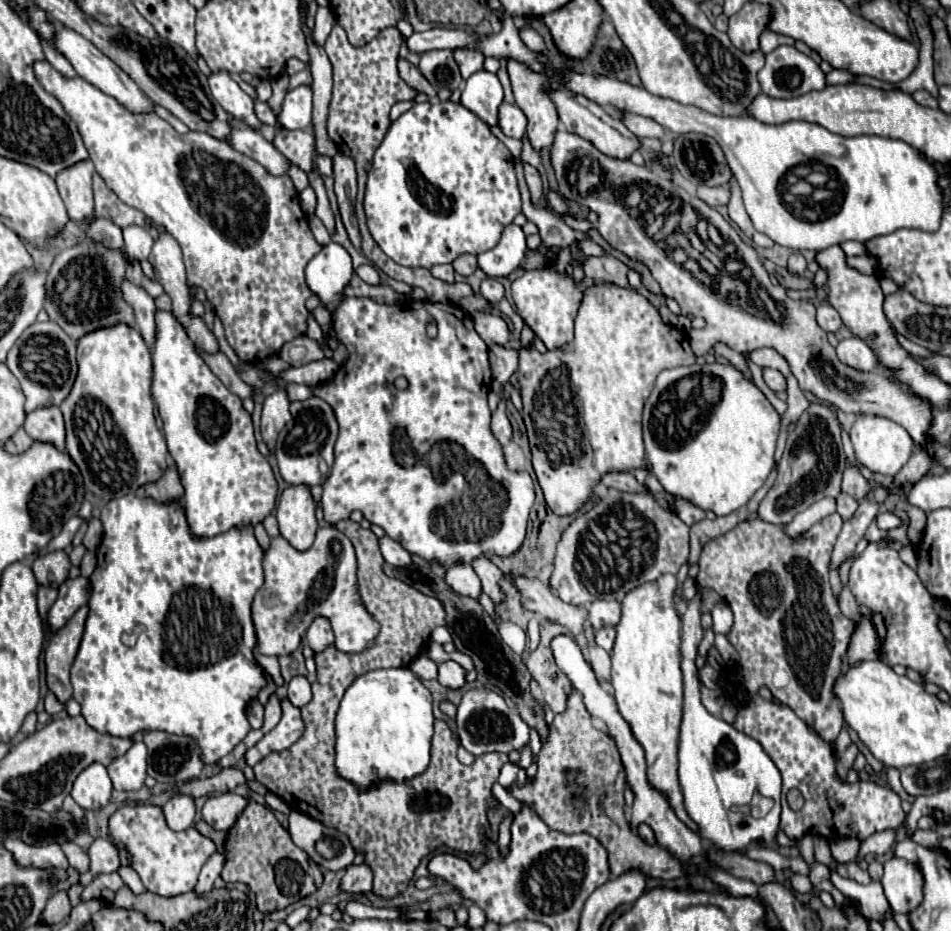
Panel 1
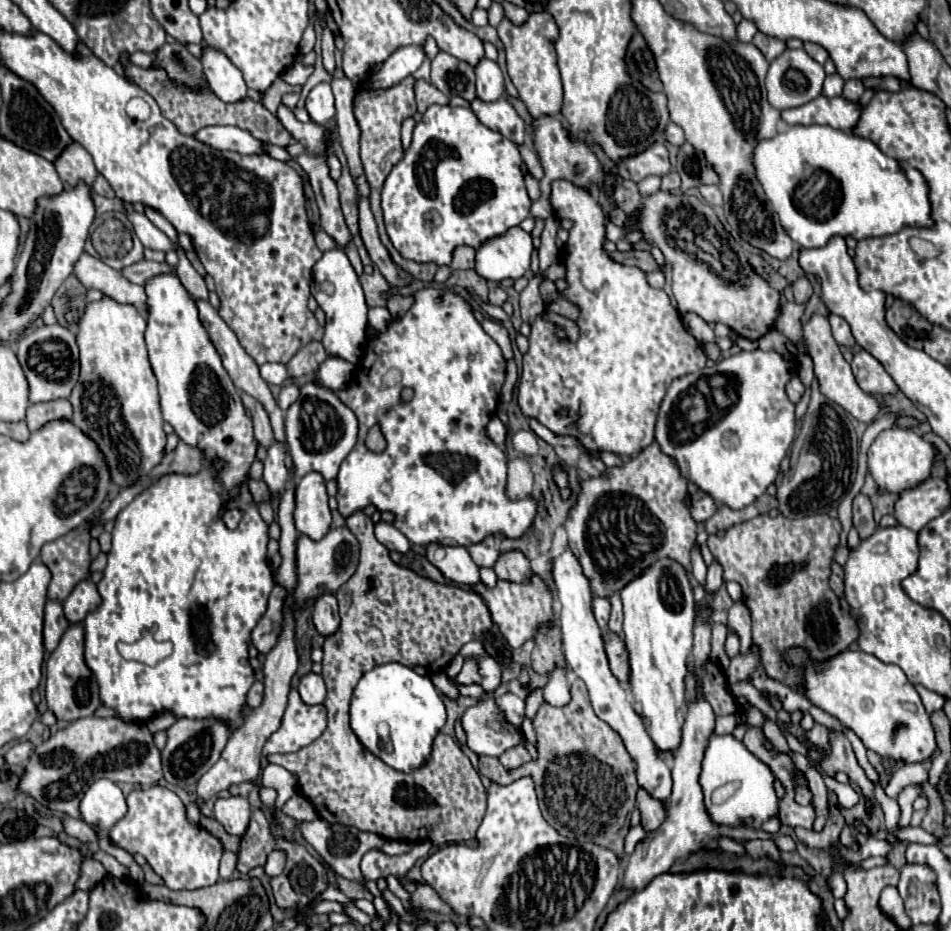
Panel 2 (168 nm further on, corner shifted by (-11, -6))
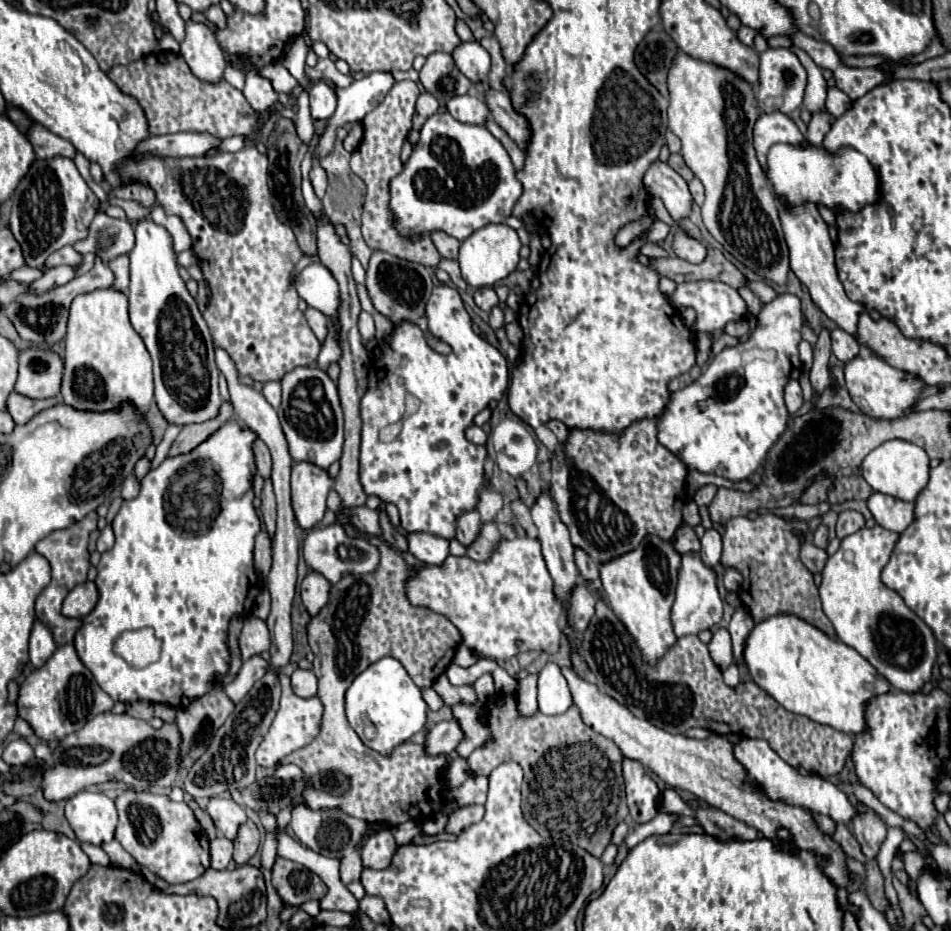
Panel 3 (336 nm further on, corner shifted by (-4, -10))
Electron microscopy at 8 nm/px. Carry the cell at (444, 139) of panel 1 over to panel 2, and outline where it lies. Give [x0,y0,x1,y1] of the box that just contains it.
[382,105,532,265]

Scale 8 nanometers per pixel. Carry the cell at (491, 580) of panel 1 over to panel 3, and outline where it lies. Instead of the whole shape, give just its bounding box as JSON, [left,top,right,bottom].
[455,509,481,545]

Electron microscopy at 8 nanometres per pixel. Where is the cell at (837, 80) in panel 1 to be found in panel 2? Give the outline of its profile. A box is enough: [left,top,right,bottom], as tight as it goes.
[824,73,844,97]

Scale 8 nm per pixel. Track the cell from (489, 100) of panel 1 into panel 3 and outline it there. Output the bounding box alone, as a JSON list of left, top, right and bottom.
[451,41,491,83]

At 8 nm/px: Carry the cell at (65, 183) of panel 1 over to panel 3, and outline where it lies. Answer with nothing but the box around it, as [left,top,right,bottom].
[25,123,75,159]

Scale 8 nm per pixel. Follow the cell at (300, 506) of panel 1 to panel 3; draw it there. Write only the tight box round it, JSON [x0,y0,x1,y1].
[291,461,333,529]

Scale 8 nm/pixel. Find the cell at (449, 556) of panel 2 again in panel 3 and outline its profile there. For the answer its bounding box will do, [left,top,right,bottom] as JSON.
[407,533,449,565]

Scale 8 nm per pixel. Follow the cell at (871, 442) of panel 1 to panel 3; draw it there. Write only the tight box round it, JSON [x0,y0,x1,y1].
[861,439,929,501]

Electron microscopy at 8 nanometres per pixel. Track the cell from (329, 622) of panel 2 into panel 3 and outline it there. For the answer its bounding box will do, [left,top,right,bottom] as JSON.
[301,571,331,615]

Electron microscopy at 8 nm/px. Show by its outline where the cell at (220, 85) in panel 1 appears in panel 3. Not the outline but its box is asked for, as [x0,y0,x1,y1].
[181,19,225,83]

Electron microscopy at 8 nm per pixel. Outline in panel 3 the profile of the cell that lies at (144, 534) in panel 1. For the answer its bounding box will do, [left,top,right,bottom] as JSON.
[75,421,261,707]

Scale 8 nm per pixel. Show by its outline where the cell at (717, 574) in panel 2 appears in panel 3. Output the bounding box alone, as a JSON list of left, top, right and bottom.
[701,529,721,567]

